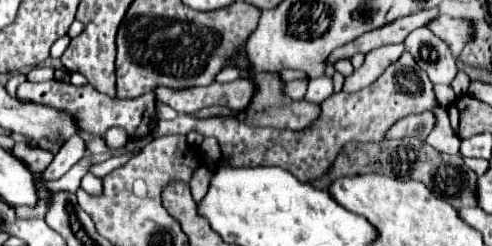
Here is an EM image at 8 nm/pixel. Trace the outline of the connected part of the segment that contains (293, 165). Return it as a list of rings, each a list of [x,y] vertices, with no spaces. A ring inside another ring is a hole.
[[[405,52],[397,62],[393,62],[371,86],[347,94],[337,92],[331,94],[321,104],[319,120],[307,132],[291,132],[283,128],[255,128],[239,120],[195,120],[187,114],[179,114],[175,120],[161,120],[153,128],[153,136],[167,136],[167,134],[187,134],[197,130],[199,134],[211,134],[219,140],[221,150],[229,158],[229,166],[279,166],[291,172],[297,180],[309,182],[319,178],[331,166],[331,160],[339,154],[339,148],[351,140],[359,142],[379,142],[385,138],[387,128],[395,124],[395,120],[407,114],[421,114],[431,110],[437,100],[433,94],[433,84],[425,72],[425,84],[421,76],[421,68],[413,60],[409,52]]]

